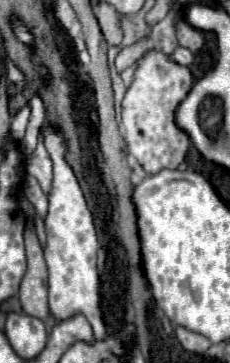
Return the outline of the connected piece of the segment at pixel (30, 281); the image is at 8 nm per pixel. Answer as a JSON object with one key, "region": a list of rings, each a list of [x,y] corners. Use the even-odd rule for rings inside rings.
{"region":[[[32,225],[24,231],[24,239],[26,239],[28,269],[20,283],[20,303],[28,315],[46,319],[48,317],[46,263],[44,263],[44,255],[42,255],[42,245],[40,245]]]}

